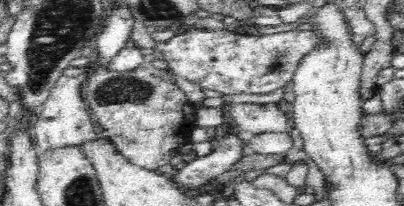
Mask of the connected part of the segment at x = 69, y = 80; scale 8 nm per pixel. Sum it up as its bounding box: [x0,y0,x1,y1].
[33,76,94,152]

